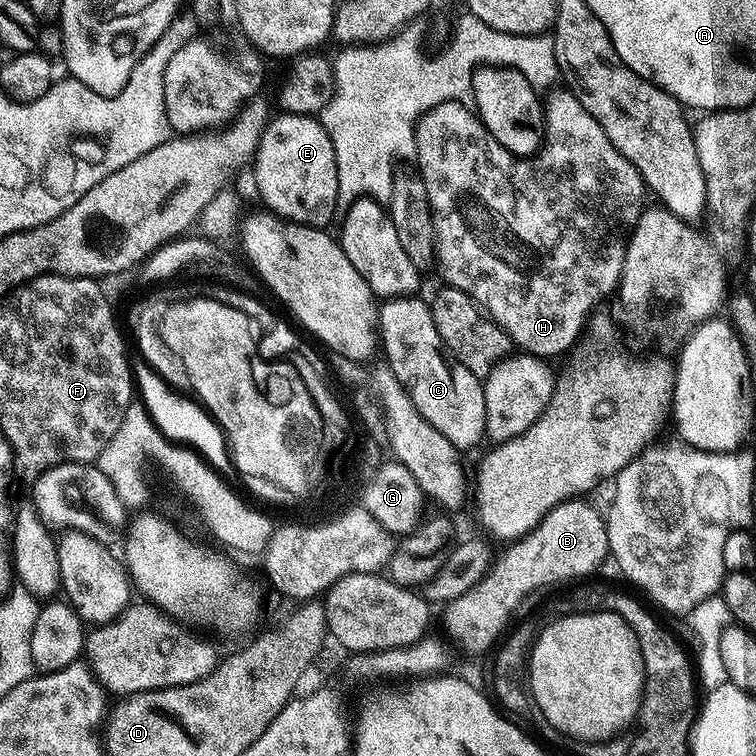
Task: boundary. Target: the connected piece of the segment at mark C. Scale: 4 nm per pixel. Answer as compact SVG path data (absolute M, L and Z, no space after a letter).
M398 296L388 298L378 308L378 340L382 345L382 356L386 359L386 366L398 378L398 382L414 402L418 414L438 430L438 434L445 436L456 448L467 450L472 448L486 433L486 398L481 377L470 374L466 366L462 366L448 355L442 338L438 334L438 326L434 326L431 307L424 304L416 296Z

